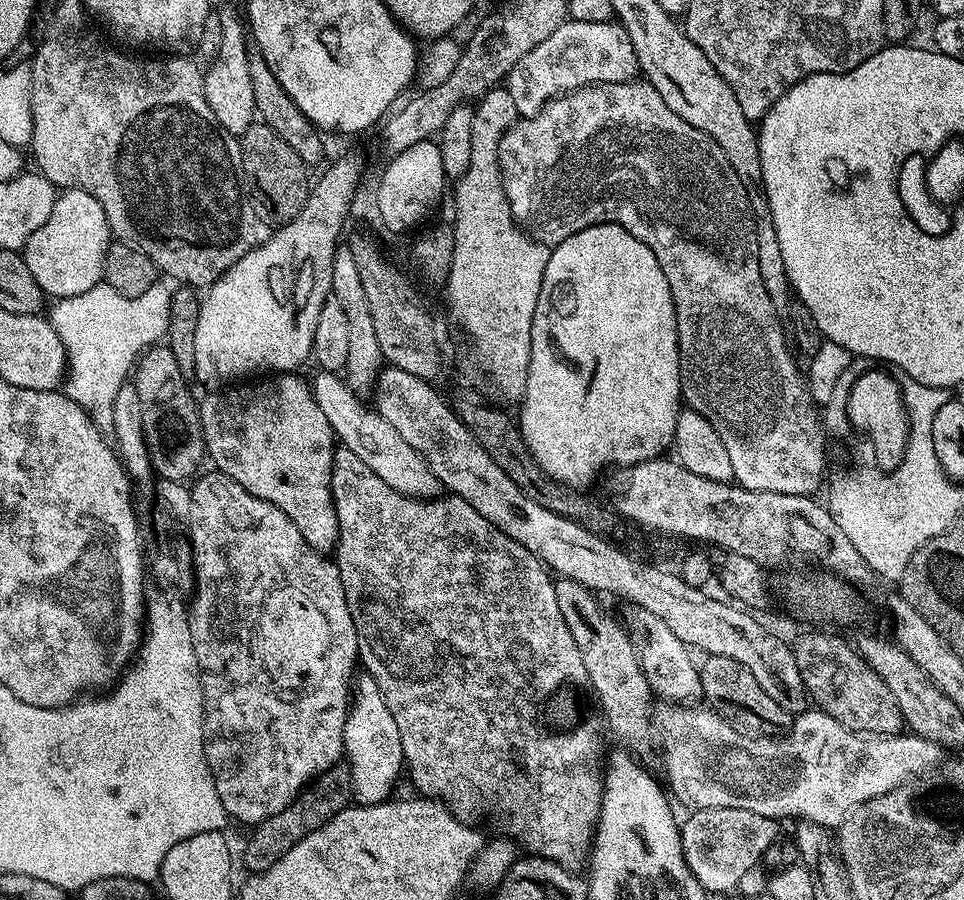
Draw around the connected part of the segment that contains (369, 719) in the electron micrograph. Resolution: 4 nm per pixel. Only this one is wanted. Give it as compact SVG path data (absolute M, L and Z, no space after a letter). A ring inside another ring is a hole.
M367 674L355 677L350 692L350 707L344 723L344 756L347 770L352 775L352 794L356 804L380 804L393 795L392 787L406 762L402 738L394 714L390 714L382 690L378 690L378 682Z

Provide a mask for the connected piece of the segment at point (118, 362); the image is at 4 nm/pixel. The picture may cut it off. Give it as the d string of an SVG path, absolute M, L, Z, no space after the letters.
M101 282L86 290L86 294L78 294L65 300L57 299L53 303L56 305L52 308L50 319L54 330L60 336L66 357L66 379L63 381L62 391L75 404L82 406L85 412L94 414L96 427L101 430L109 427L114 410L114 398L118 395L119 388L129 379L138 357L149 346L165 339L174 291L173 285L168 284L157 282L144 294L136 298L128 298L118 294L117 290L112 289L105 282Z

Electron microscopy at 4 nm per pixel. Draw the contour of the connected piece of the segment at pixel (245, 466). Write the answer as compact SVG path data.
M276 374L271 378L261 379L261 384L252 384L256 382L248 382L243 386L228 386L223 390L212 390L207 393L205 400L199 401L200 424L204 428L204 450L209 461L213 460L215 471L223 472L224 475L234 478L234 482L238 482L238 486L242 486L242 490L246 490L250 494L254 494L254 498L262 498L266 502L270 502L274 506L278 506L278 510L282 510L282 514L286 514L286 518L290 518L290 522L294 522L294 526L298 526L298 534L302 534L302 538L306 538L306 542L316 552L328 554L335 549L336 540L338 539L338 518L334 514L334 502L332 501L332 453L334 451L334 433L330 422L326 422L326 414L322 414L321 407L312 396L312 389L307 383L304 384L296 374Z

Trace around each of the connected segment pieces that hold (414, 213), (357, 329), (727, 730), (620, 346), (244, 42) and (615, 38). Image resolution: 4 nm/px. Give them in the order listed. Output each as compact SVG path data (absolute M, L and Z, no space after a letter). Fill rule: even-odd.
M435 139L414 142L414 146L409 146L401 153L393 155L390 162L384 168L384 173L380 176L380 185L376 188L376 212L380 215L380 220L392 232L404 232L407 228L412 228L415 224L423 225L428 215L440 204L440 199L444 196L444 183L446 177L442 164L442 150Z
M340 246L334 254L333 284L331 295L346 310L346 322L350 337L350 354L346 354L346 383L353 392L363 394L373 387L382 368L384 355L378 346L378 337L374 331L374 318L370 318L370 302L366 302L366 290L362 290L362 274L358 274L358 262L346 246Z
M711 706L668 707L672 708L664 708L661 712L659 709L658 712L659 727L660 724L664 727L664 733L658 736L658 748L664 751L664 768L668 771L666 784L671 795L677 801L680 799L682 803L689 804L692 810L737 808L769 816L777 822L783 821L783 816L796 816L800 820L810 820L823 828L836 830L858 806L870 798L894 790L899 784L907 784L925 775L932 770L928 768L935 769L946 756L944 748L921 736L873 736L851 732L842 726L842 722L819 710L799 713L793 719L791 729L783 734L764 734L761 740L755 740L739 732L728 721L727 715Z
M595 224L586 230L578 230L578 234L570 234L570 238L549 251L546 274L542 274L542 290L538 294L538 306L534 306L534 322L530 330L530 370L526 374L524 398L519 401L518 408L519 432L534 461L550 478L569 488L588 490L603 468L611 464L641 464L663 457L673 447L675 423L682 409L676 311L674 298L670 294L670 282L666 282L666 274L662 274L662 266L658 266L658 258L654 258L654 250L650 250L646 242L638 242L634 234L622 230L622 226L617 224Z
M232 8L219 9L222 22L222 46L216 59L207 65L204 72L204 93L206 102L210 102L210 110L214 118L234 137L240 137L257 119L258 113L254 102L254 86L250 83L250 64L248 54L250 40L246 35L246 24Z
M611 19L598 22L585 20L565 20L546 42L534 46L506 78L506 87L510 98L514 98L516 115L527 118L538 114L548 105L548 101L564 95L565 92L577 92L593 84L617 84L637 79L640 63L634 54L634 46L626 30Z

